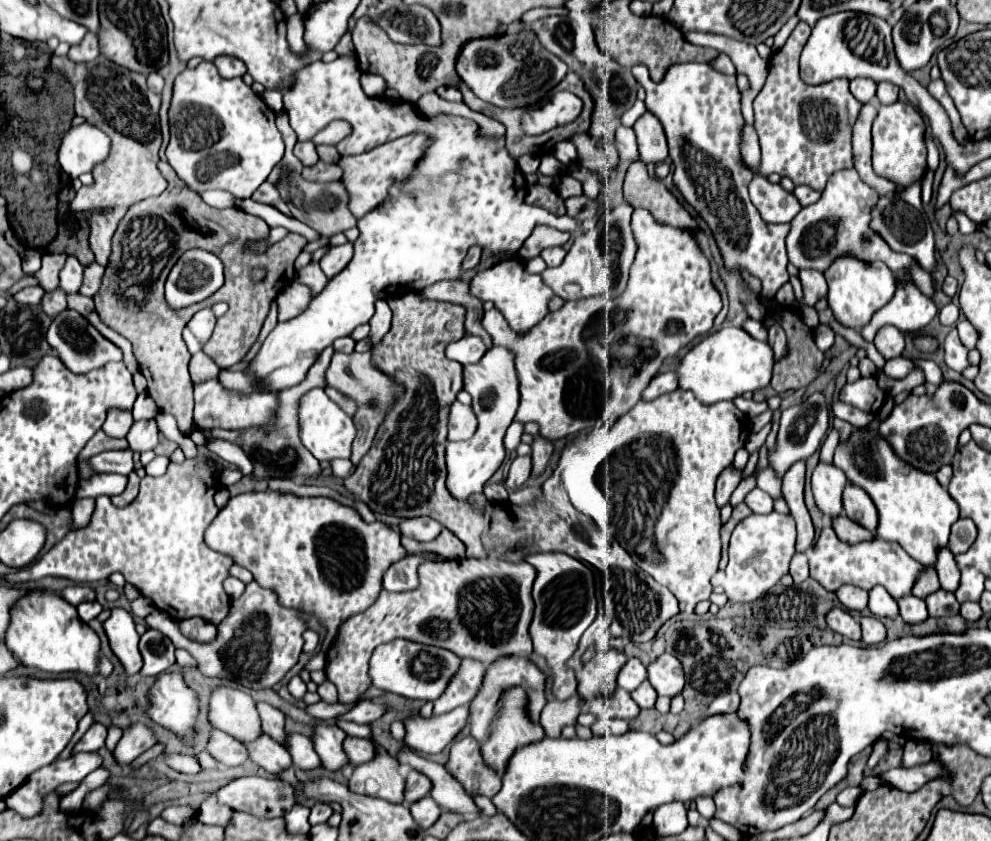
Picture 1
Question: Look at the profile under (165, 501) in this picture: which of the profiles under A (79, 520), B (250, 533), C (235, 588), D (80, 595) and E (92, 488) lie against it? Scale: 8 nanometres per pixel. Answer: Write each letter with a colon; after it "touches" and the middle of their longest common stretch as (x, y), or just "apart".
A: touches (90, 518)
B: touches (212, 548)
C: touches (224, 590)
D: touches (82, 583)
E: touches (104, 495)

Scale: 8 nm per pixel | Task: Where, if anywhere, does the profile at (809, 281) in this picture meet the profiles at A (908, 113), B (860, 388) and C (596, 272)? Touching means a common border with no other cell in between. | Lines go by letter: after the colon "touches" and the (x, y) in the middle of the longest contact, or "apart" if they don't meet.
A: apart
B: apart
C: apart

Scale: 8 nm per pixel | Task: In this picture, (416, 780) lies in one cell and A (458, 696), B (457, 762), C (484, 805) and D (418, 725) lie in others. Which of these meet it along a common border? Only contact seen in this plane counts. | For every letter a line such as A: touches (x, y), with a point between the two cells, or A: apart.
A: apart
B: apart
C: apart
D: apart

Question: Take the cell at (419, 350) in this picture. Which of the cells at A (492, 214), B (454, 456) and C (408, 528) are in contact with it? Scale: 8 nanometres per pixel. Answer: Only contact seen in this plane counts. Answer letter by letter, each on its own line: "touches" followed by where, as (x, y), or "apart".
A: touches (402, 293)
B: touches (445, 480)
C: touches (428, 517)

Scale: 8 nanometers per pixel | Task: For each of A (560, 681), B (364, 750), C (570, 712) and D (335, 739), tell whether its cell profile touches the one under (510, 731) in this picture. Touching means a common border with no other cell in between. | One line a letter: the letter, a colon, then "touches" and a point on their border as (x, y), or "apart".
A: apart
B: apart
C: touches (542, 727)
D: apart

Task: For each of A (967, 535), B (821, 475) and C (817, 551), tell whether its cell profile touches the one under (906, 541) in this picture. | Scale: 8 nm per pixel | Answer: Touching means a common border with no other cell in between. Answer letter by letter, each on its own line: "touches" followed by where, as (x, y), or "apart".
A: touches (949, 532)
B: touches (842, 471)
C: touches (901, 548)

